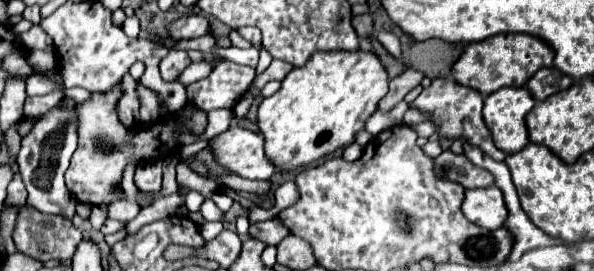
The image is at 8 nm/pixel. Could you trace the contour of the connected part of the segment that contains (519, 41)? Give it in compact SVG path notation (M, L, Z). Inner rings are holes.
M496 34L482 42L470 44L452 66L456 82L478 90L482 96L504 86L524 86L540 68L552 68L554 50L540 38L530 34Z

